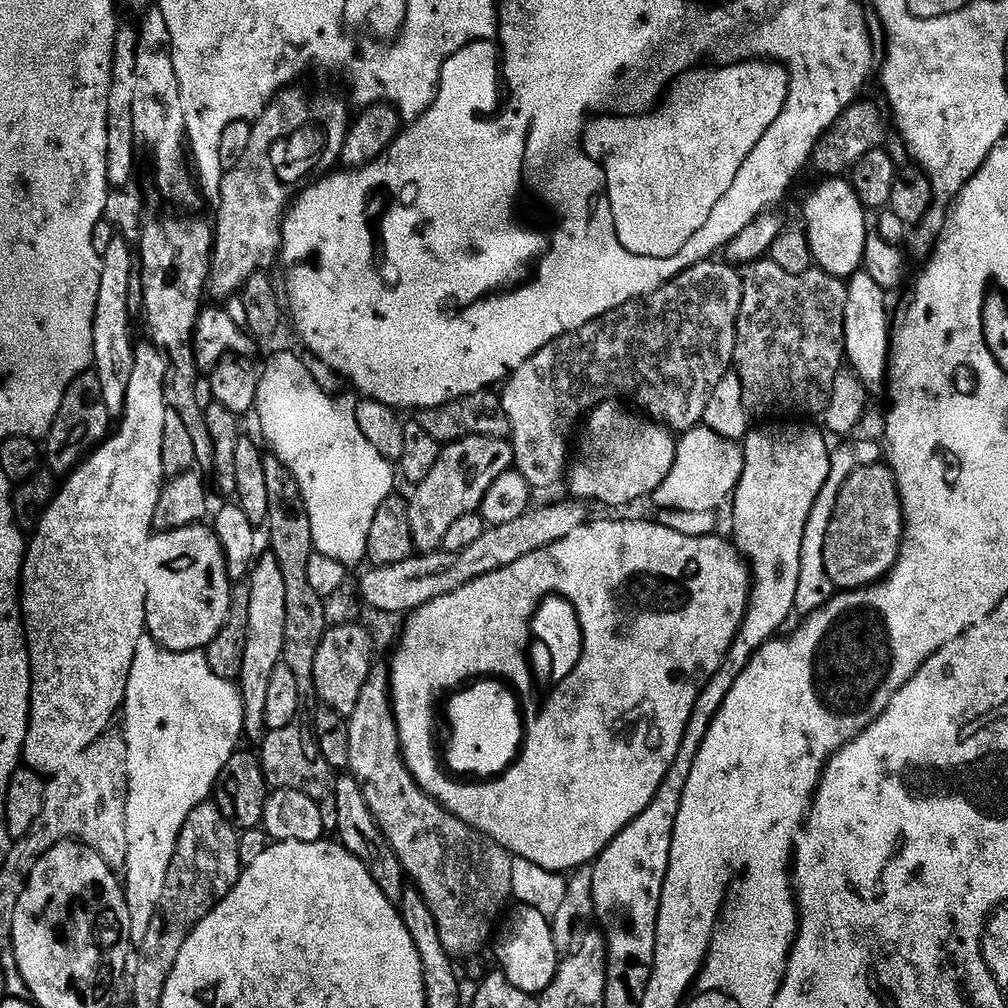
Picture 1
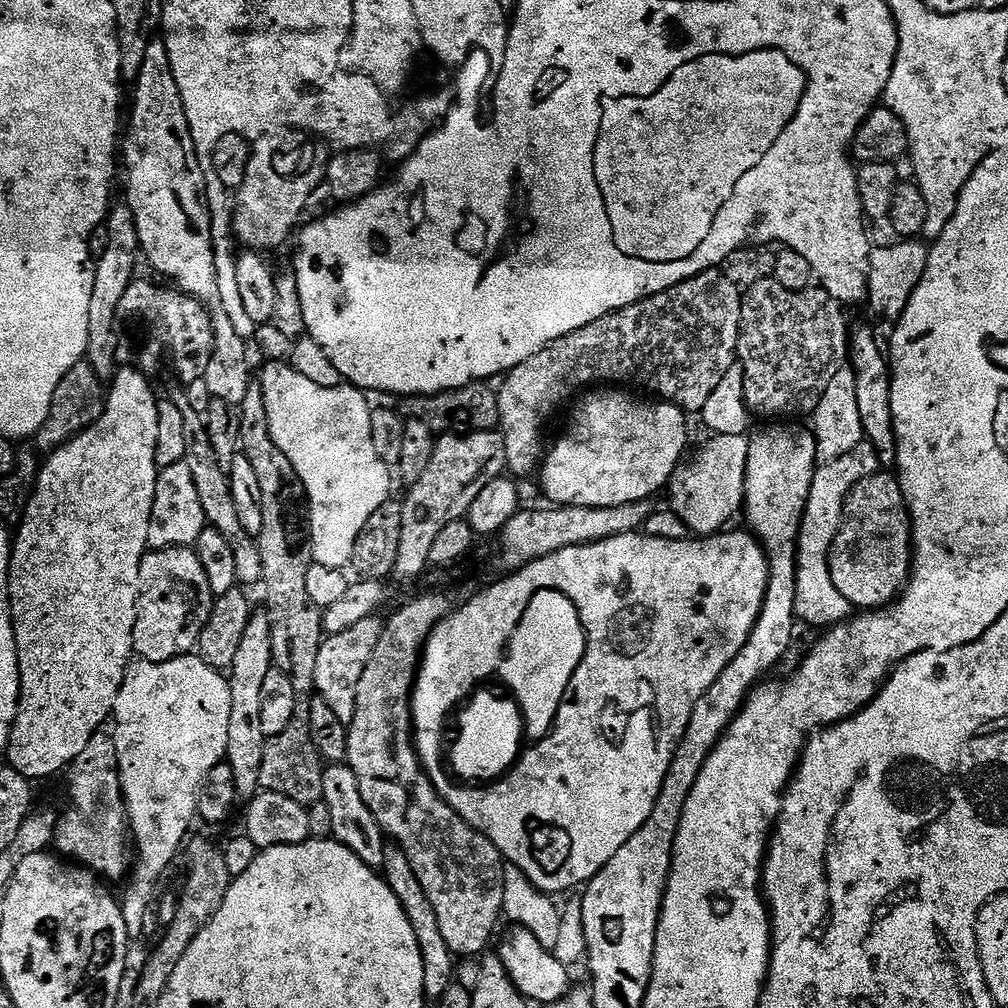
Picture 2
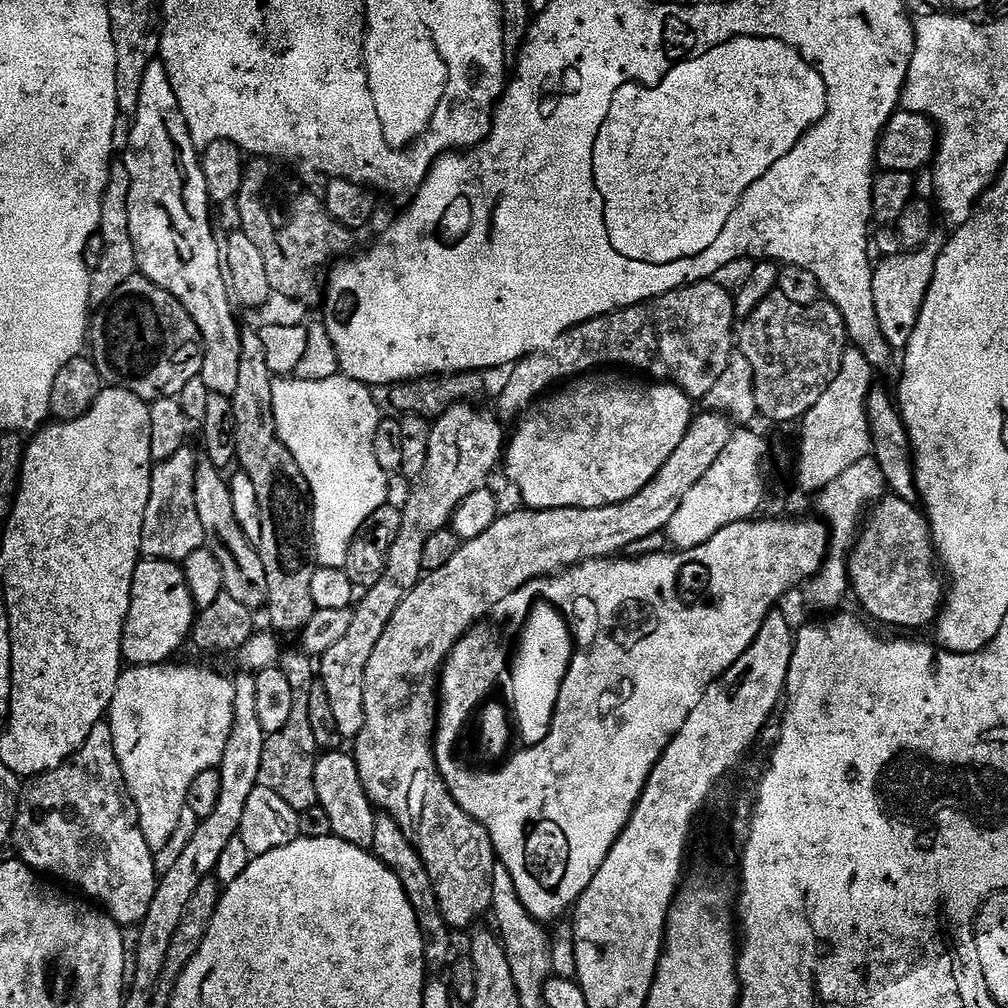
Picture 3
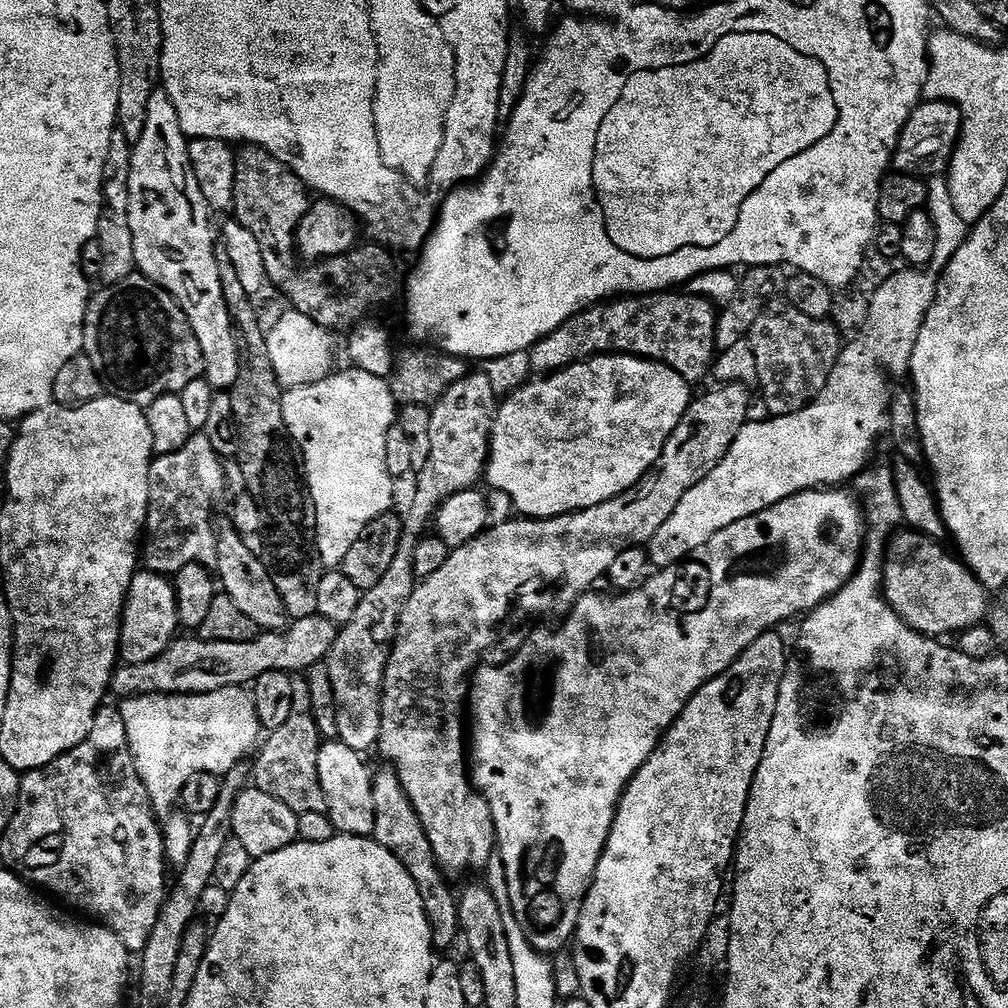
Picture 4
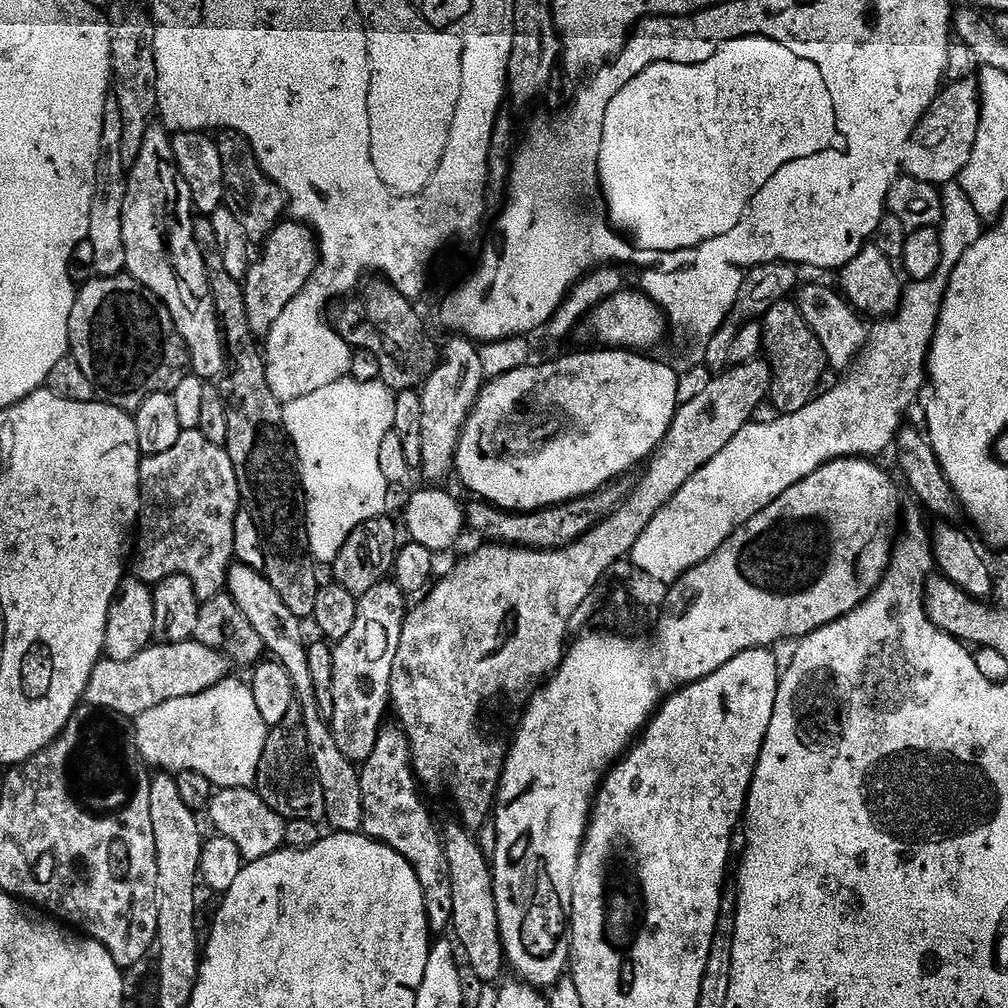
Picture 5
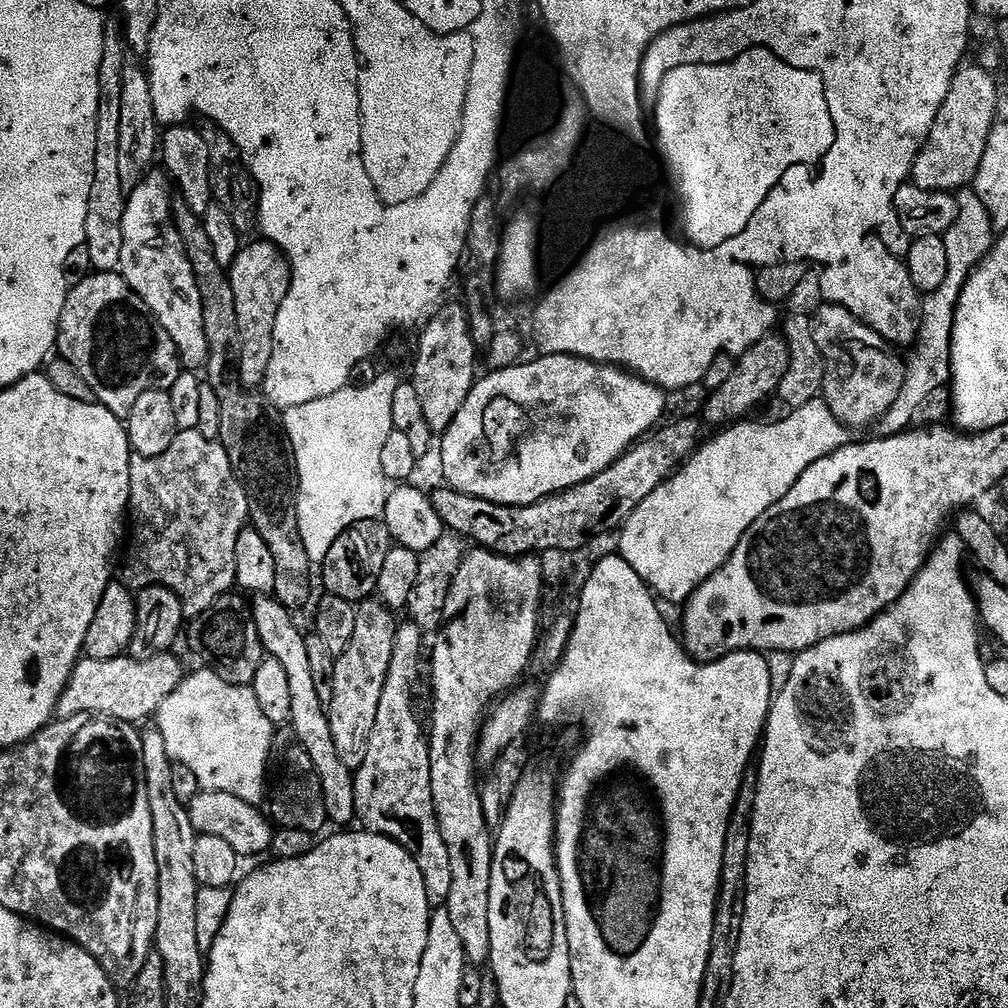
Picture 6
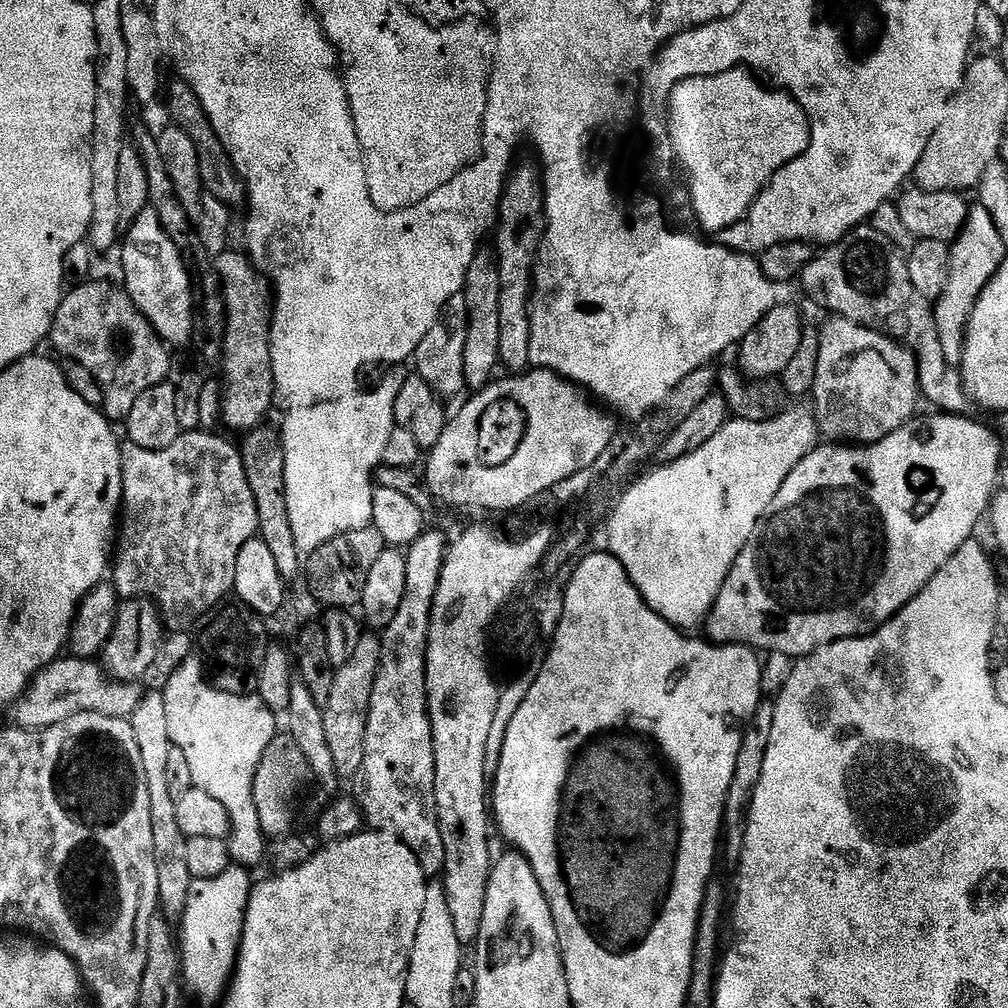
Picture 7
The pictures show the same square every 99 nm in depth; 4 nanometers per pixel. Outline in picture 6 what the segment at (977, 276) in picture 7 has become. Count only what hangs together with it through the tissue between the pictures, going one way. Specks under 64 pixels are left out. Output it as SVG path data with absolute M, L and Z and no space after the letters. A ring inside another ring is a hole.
M972 190L957 191L955 197L958 218L954 218L954 226L950 226L950 230L943 235L948 263L946 279L942 281L942 286L938 286L938 290L927 293L923 297L920 305L922 327L918 333L918 343L911 349L913 352L908 356L908 364L906 360L902 368L904 387L892 401L892 407L879 421L880 436L899 436L901 432L911 429L916 411L927 402L928 395L935 390L936 380L944 385L949 383L952 329L956 327L956 307L963 297L964 287L971 281L973 271L980 267L981 260L985 259L994 248L992 219L986 206L982 206L982 198L978 198Z

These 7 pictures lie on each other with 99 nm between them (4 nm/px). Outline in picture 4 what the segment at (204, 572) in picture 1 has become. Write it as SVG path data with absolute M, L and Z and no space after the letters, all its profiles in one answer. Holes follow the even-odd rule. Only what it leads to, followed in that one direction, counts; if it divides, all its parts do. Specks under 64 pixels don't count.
M137 571L130 582L128 597L124 599L124 612L120 616L119 659L124 664L141 664L158 658L158 654L162 654L172 645L179 623L173 581L158 572Z

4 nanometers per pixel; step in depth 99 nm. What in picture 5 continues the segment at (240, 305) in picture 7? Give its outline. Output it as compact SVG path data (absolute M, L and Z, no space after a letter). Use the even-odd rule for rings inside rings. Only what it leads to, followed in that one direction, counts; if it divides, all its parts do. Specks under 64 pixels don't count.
M288 218L277 224L267 240L263 241L262 248L264 248L264 253L261 256L259 253L253 259L252 266L242 281L246 298L246 319L250 321L250 330L257 338L267 337L274 322L278 322L279 316L282 315L282 310L290 306L292 299L304 289L306 282L314 274L318 263L318 237L309 225Z

